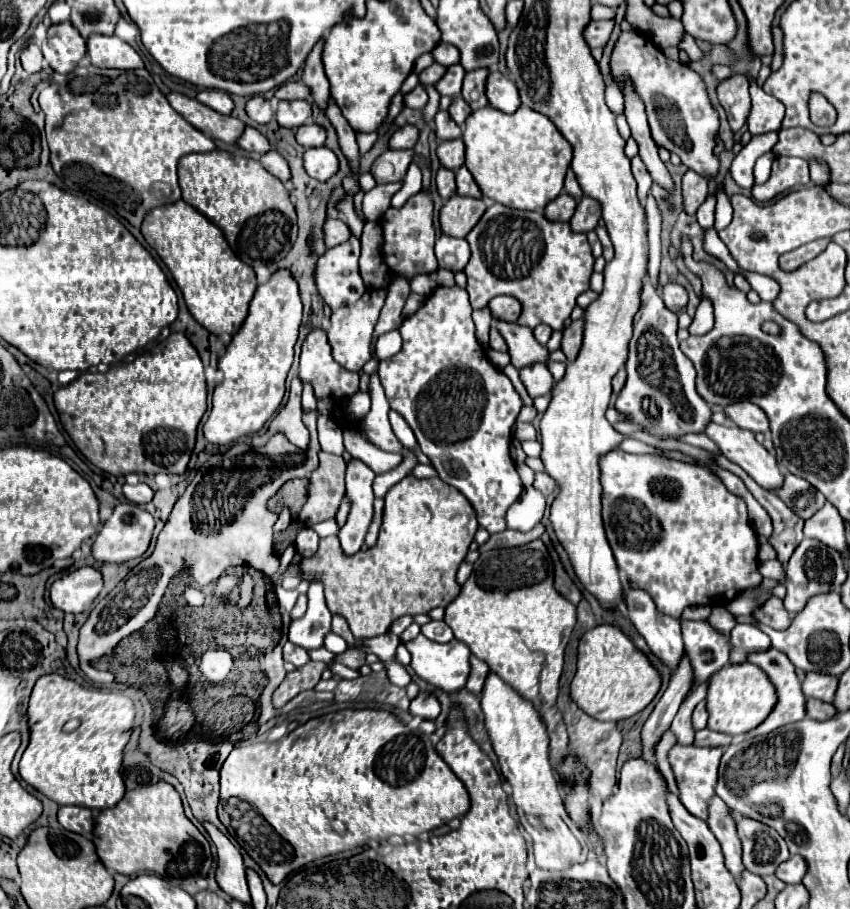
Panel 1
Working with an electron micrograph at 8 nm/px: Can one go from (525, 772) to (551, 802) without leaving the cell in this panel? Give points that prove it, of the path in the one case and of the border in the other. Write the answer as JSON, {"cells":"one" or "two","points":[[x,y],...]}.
{"cells":"one","points":[[533,784]]}

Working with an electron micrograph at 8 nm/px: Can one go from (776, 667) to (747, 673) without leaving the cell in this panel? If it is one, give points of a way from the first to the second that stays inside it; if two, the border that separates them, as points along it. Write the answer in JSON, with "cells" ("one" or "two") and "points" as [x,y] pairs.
{"cells":"two","points":[[748,662],[758,665],[768,674],[778,695],[778,701],[774,706],[773,712],[748,735]]}

